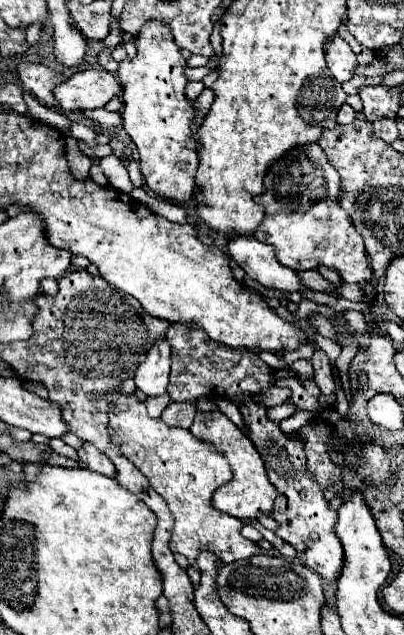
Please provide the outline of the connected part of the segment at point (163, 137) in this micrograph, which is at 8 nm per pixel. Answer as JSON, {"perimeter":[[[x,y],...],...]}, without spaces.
{"perimeter":[[[147,22],[141,28],[139,38],[135,40],[137,46],[137,56],[135,58],[127,58],[123,62],[119,62],[119,82],[123,86],[123,128],[125,132],[131,136],[131,140],[135,142],[137,150],[139,150],[139,170],[145,178],[145,184],[161,198],[167,200],[175,200],[175,202],[187,202],[193,196],[195,190],[195,170],[197,170],[197,142],[195,142],[195,134],[191,130],[191,122],[195,118],[195,100],[189,100],[185,96],[185,86],[187,86],[187,78],[185,78],[185,68],[187,62],[181,56],[181,50],[175,46],[171,32],[167,30],[167,26],[163,26],[161,22]]]}

